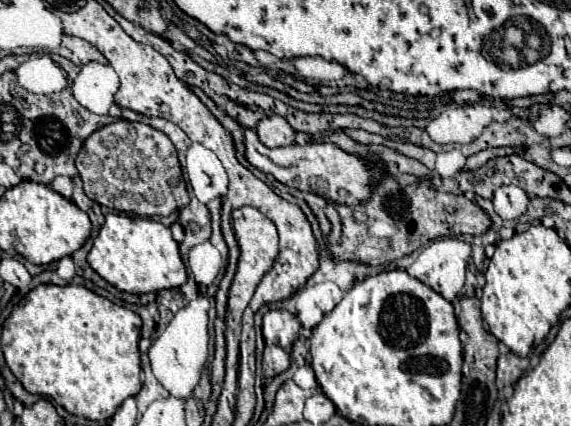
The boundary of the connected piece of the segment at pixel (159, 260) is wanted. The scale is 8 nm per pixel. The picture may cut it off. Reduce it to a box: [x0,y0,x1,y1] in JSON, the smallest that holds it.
[87,213,187,295]

